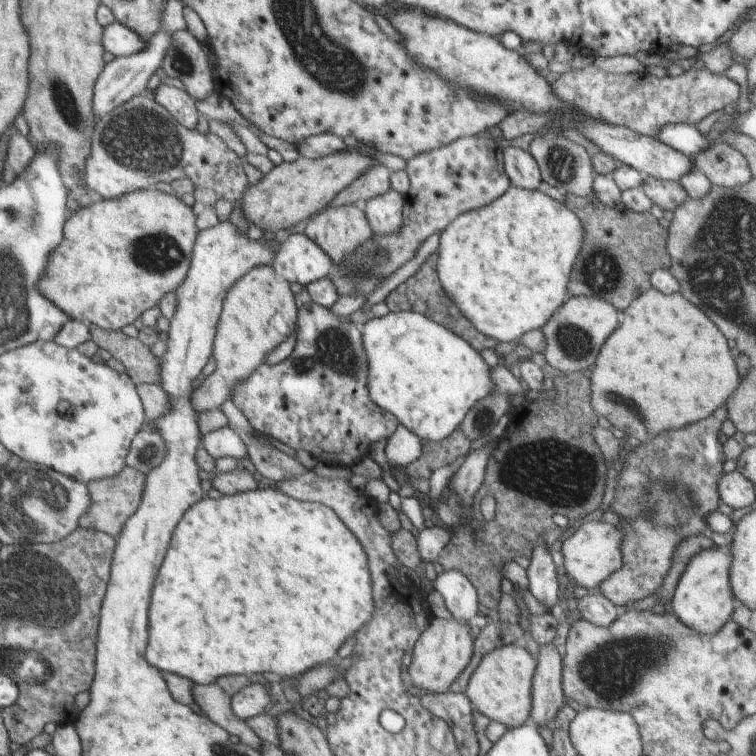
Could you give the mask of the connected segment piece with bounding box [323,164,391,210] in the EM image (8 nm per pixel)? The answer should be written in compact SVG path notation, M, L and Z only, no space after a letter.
M374 164L370 166L358 180L348 184L340 194L337 194L323 210L338 208L338 206L357 206L364 208L368 200L374 196L386 194L390 189L390 172L388 168Z

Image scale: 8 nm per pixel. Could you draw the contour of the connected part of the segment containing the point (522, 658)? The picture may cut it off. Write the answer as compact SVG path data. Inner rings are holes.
M523 643L501 646L486 654L469 677L465 690L474 709L508 728L518 728L528 723L532 710L533 676L537 659Z

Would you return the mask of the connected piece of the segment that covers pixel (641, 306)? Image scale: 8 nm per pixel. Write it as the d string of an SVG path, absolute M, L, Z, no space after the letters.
M650 287L648 292L640 294L636 300L631 302L630 306L627 306L621 312L618 328L610 334L608 340L602 345L595 366L592 367L590 382L590 402L596 415L604 416L610 420L612 424L616 424L616 422L614 422L614 414L616 414L616 408L622 406L622 408L626 408L626 412L630 414L630 418L634 416L634 418L638 418L638 420L644 424L646 432L662 434L663 432L683 429L687 424L700 422L700 420L704 420L711 414L714 414L714 412L730 399L730 396L739 388L739 374L738 369L736 369L735 351L728 347L727 337L720 334L720 329L715 325L713 320L708 318L708 315L703 310L700 310L698 306L694 306L694 304L688 302L679 292L667 295Z

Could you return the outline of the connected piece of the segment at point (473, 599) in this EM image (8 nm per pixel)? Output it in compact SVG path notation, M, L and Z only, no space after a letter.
M460 569L444 570L433 584L434 589L444 598L446 608L456 620L467 623L472 616L482 611L478 606L478 592L470 574L463 573Z

